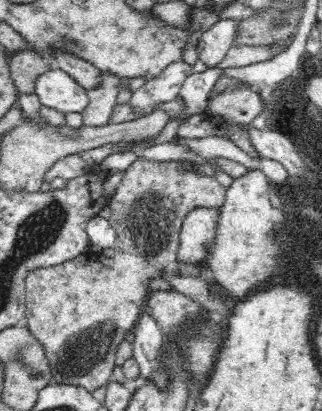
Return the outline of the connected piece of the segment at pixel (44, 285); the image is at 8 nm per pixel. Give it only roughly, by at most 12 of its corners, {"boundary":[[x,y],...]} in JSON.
{"boundary":[[140,154],[109,205],[133,261],[85,252],[24,279],[53,383],[113,380],[178,261],[183,219],[227,188]]}

